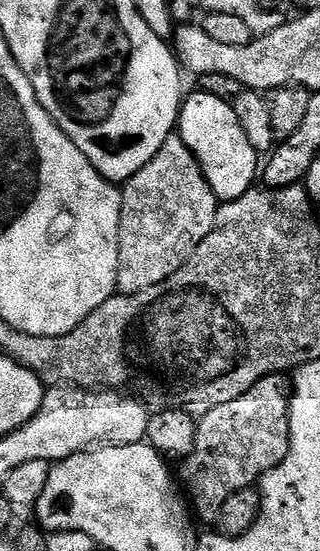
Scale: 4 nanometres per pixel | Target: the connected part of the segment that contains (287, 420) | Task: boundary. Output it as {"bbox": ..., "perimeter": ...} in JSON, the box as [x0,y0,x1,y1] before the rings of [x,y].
{"bbox":[181,374,292,523],"perimeter":[[[283,374],[265,376],[249,392],[237,396],[237,400],[229,400],[229,404],[221,404],[221,408],[213,408],[198,419],[197,444],[193,444],[193,452],[181,462],[181,486],[200,523],[218,523],[221,507],[233,492],[252,489],[260,478],[285,460],[291,447],[292,392],[285,379]]]}

